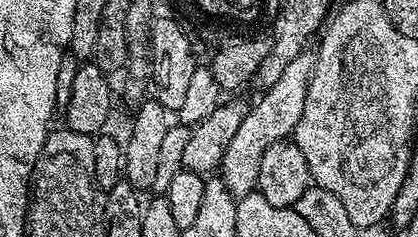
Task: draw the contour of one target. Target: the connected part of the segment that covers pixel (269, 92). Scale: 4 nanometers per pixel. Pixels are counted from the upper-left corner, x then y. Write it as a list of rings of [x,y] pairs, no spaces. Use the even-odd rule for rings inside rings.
[[[313,50],[302,51],[300,57],[295,57],[289,63],[288,69],[280,73],[276,85],[267,87],[261,92],[258,104],[255,102],[244,117],[244,121],[240,121],[240,129],[236,129],[236,133],[233,134],[232,141],[229,142],[228,149],[222,157],[220,168],[220,178],[226,182],[235,197],[250,195],[257,188],[260,159],[264,156],[264,151],[270,145],[289,140],[293,136],[300,121],[300,113],[304,111],[304,101],[308,97],[308,81],[312,77],[315,58]]]

